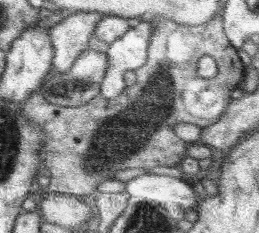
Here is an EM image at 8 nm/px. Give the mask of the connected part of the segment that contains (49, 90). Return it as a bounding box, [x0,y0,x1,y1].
[37,49,107,107]

